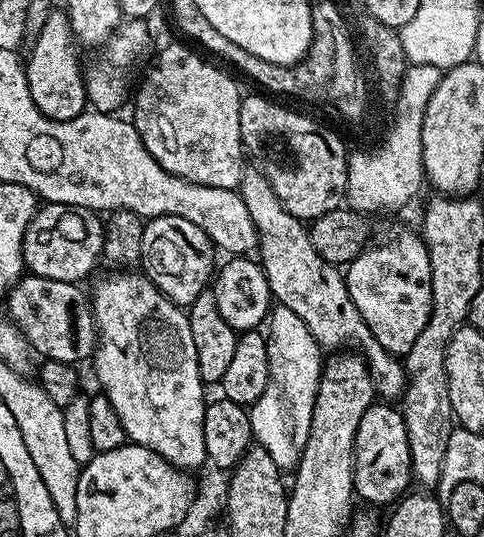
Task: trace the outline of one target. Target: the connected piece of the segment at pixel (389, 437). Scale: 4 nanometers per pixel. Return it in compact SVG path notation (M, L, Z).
M375 404L364 412L360 419L360 428L356 428L354 440L354 492L359 499L366 502L375 502L382 506L385 502L393 503L407 493L411 485L412 475L410 472L410 453L408 452L408 432L402 419L402 411L394 404Z

